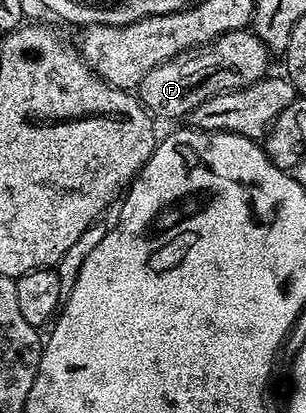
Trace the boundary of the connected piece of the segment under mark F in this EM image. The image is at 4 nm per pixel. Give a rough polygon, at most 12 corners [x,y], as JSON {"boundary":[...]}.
{"boundary":[[242,28],[153,66],[137,95],[187,118],[264,79],[273,56]]}

